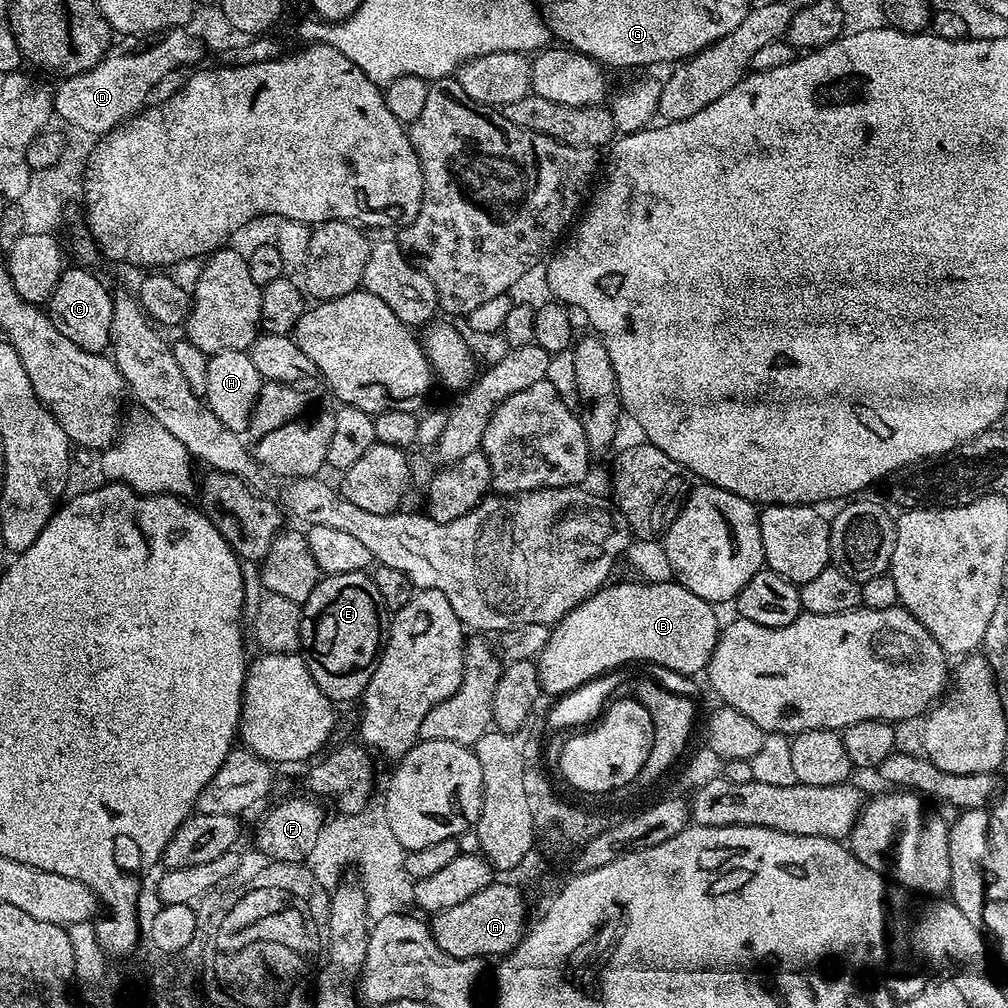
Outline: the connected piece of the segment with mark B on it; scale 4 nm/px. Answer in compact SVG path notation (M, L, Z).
M639 582L640 584L615 584L599 588L574 610L570 610L549 631L548 641L538 657L540 687L545 693L563 694L581 688L589 680L611 673L611 668L628 664L631 660L646 660L649 665L668 667L682 675L695 677L707 669L714 654L716 639L722 631L721 621L716 621L717 609L707 604L698 594L690 594L675 582Z

